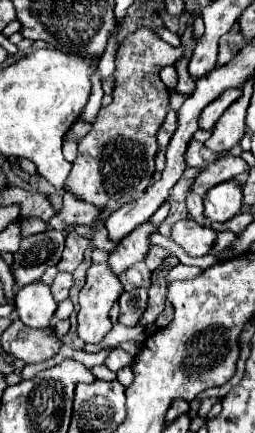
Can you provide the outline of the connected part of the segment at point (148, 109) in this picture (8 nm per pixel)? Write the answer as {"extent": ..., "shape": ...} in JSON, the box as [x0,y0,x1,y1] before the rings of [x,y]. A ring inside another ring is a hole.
{"extent":[67,27,183,207],"shape":[[[147,27],[127,35],[117,51],[115,75],[117,87],[113,89],[113,101],[101,109],[93,129],[79,141],[79,155],[73,161],[73,169],[67,179],[67,189],[77,193],[87,203],[105,207],[109,201],[135,199],[145,193],[155,173],[155,157],[159,153],[157,131],[169,111],[169,89],[159,77],[165,65],[183,59],[183,49],[171,47]]]}

